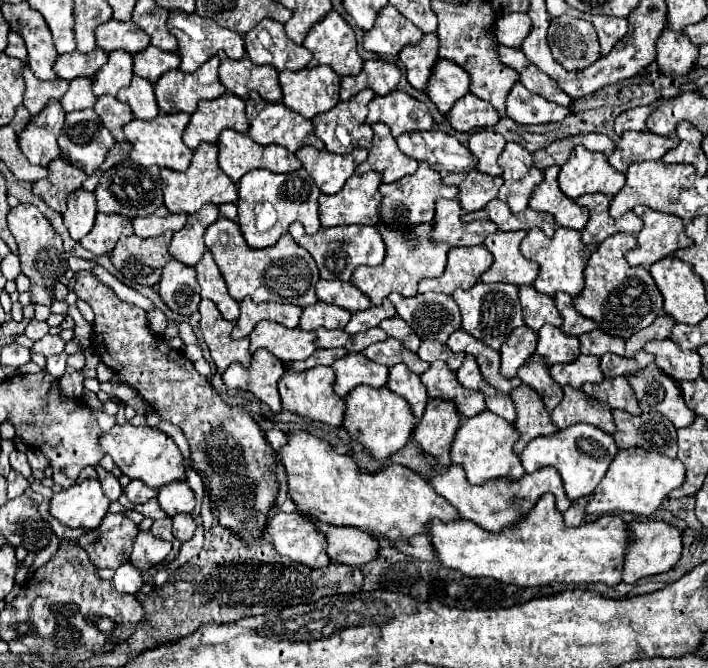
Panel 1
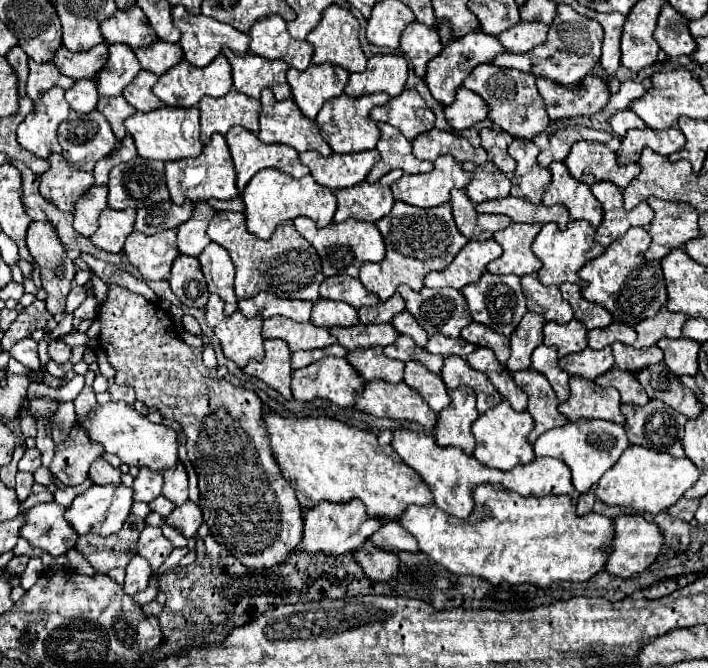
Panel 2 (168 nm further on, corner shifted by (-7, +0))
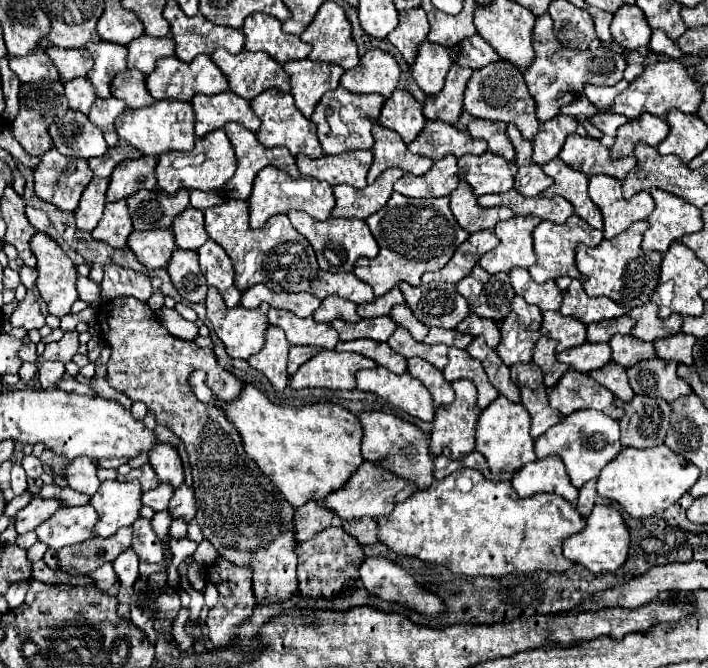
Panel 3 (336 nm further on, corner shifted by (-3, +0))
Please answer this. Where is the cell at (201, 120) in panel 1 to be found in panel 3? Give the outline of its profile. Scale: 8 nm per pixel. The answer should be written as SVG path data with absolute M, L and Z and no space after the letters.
M223 91L213 97L197 93L191 105L195 111L195 135L199 139L215 129L223 129L225 123L229 121L241 123L243 127L247 127L253 133L259 131L261 121L255 115L255 111L251 109L249 101L231 91Z

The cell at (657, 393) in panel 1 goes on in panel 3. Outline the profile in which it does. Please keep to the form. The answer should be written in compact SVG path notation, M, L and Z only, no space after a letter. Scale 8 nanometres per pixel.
M649 359L627 369L629 385L635 393L647 397L661 397L667 403L673 403L679 397L691 395L691 387L677 377L677 365L673 361Z

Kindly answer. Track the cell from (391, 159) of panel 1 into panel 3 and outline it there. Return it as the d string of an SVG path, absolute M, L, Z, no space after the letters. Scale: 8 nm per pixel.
M375 123L373 137L375 137L375 147L373 147L375 159L369 169L367 183L373 183L389 167L399 167L405 173L413 173L413 175L425 175L431 169L433 161L421 155L413 155L395 131Z

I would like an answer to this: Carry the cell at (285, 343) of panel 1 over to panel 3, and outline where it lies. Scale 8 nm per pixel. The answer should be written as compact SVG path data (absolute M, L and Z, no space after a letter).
M269 309L269 325L285 331L291 345L315 345L323 349L335 349L339 337L329 323L315 323L311 317L299 319L283 309Z

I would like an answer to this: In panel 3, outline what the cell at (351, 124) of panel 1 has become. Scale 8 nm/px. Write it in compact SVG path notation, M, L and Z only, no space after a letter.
M341 87L325 93L321 101L317 103L315 113L311 115L311 121L317 125L317 135L319 135L323 151L329 155L337 155L343 151L353 151L353 149L373 149L371 117L377 117L381 113L383 101L385 99L379 95L349 93L347 89L341 89Z

